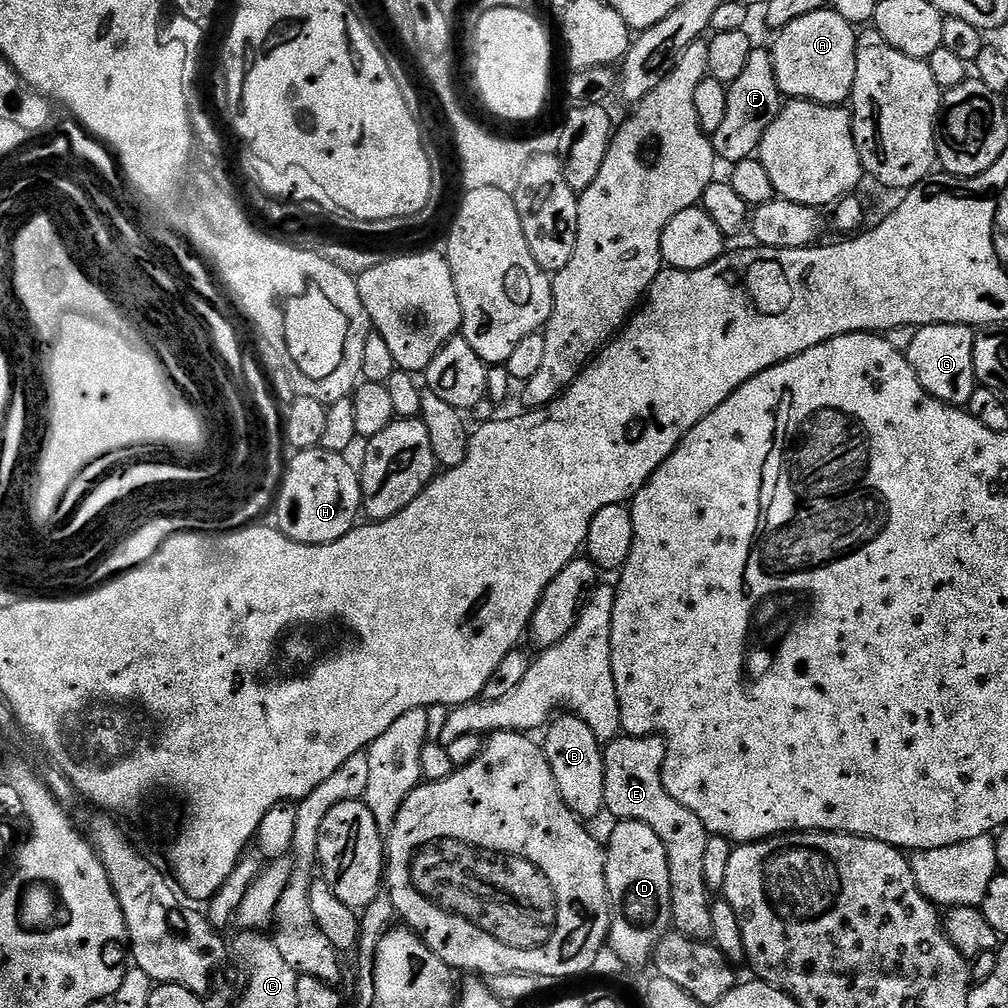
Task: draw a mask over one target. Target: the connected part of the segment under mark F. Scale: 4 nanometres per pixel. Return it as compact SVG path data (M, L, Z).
M753 47L750 62L746 62L746 70L742 70L742 75L733 84L727 85L727 90L726 119L716 132L711 133L711 138L717 157L734 165L757 155L766 130L770 130L770 122L778 118L782 107L782 93L776 81L771 51L767 47Z

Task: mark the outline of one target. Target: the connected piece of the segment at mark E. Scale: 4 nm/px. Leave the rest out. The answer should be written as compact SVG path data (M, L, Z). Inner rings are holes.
M621 734L615 740L607 741L603 749L604 806L607 815L616 817L617 821L637 820L654 830L666 846L668 865L670 866L670 906L672 907L672 928L691 940L711 941L714 930L712 901L706 886L706 874L703 871L704 852L709 832L694 814L686 810L666 790L662 782L664 759L668 756L668 747L663 736L629 736Z

